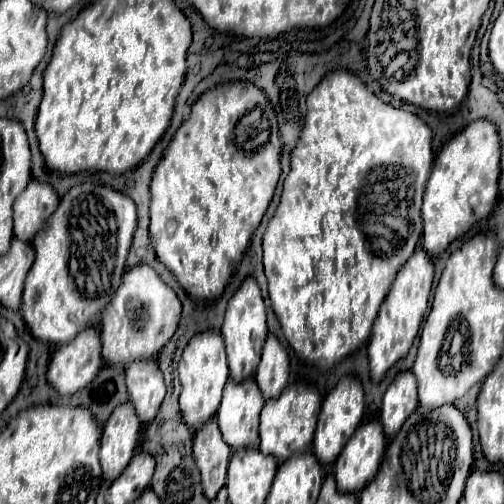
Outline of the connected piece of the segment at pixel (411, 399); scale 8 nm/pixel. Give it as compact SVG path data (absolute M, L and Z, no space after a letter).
M403 371L395 377L395 381L389 385L383 397L381 423L383 423L385 435L393 437L403 427L407 417L415 411L415 407L417 407L415 375L411 371Z

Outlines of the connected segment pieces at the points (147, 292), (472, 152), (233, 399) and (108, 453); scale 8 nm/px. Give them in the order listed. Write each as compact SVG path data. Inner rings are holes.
M137 265L125 271L115 299L101 315L101 345L103 361L113 367L127 367L135 361L153 359L171 341L181 317L181 301L175 291L163 283L155 269Z
M477 119L469 123L461 133L457 133L437 155L431 179L427 181L425 197L423 197L423 251L429 257L439 257L457 237L465 235L477 221L487 219L497 203L499 203L499 161L501 161L501 145L499 145L499 133L497 127L489 119Z
M253 377L247 379L247 383L227 383L217 423L223 441L233 451L259 447L259 413L263 403L265 401Z
M129 401L115 407L109 421L105 423L101 437L101 451L99 451L103 477L107 481L115 481L133 459L139 439L139 429L141 421Z

